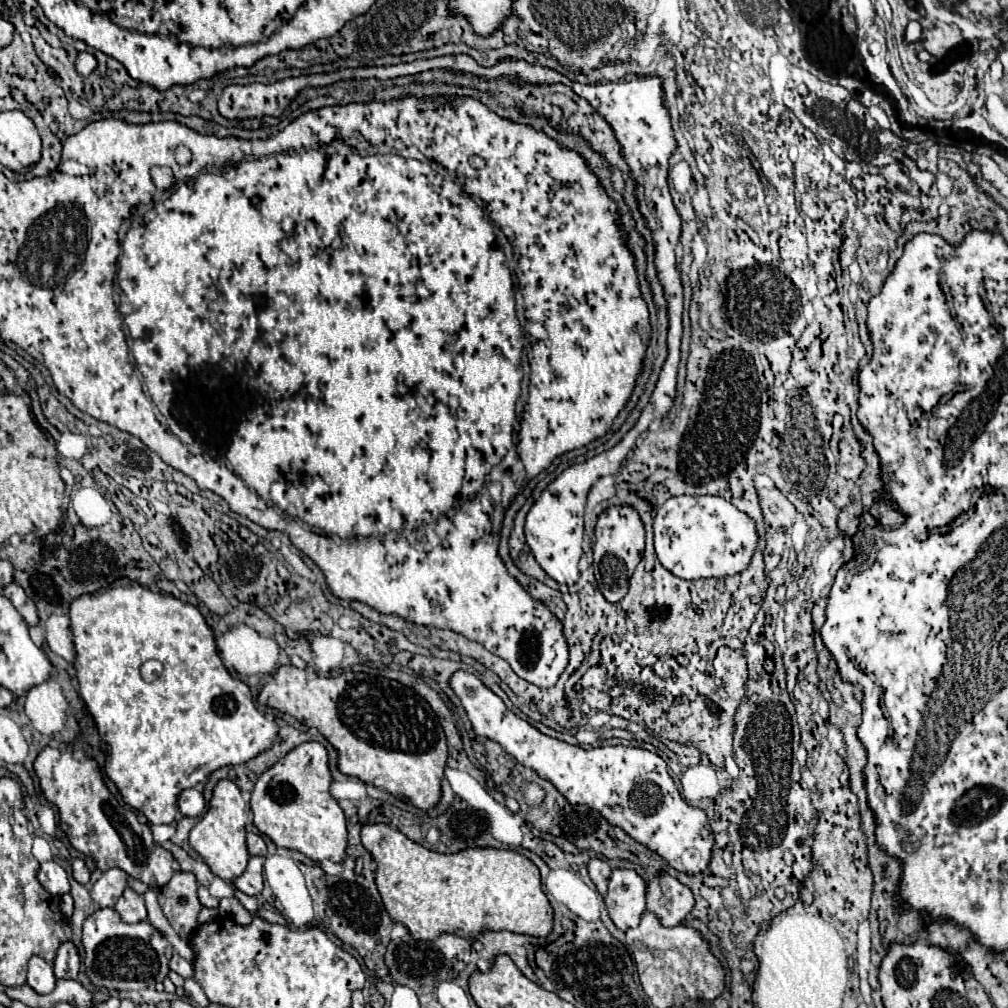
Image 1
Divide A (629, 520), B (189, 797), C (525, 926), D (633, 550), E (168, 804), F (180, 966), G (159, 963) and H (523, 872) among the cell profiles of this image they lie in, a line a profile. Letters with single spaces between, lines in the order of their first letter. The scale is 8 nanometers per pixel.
A D
B
C H
E
F
G

